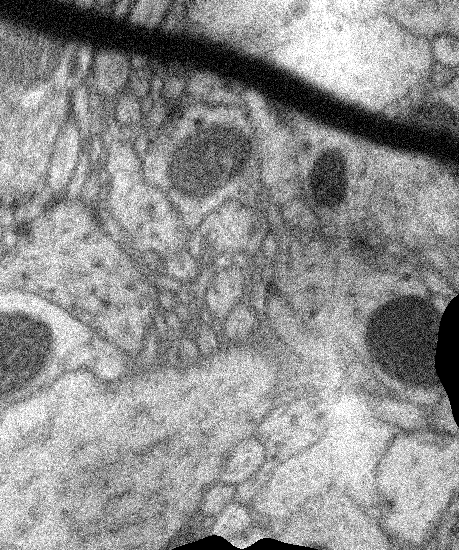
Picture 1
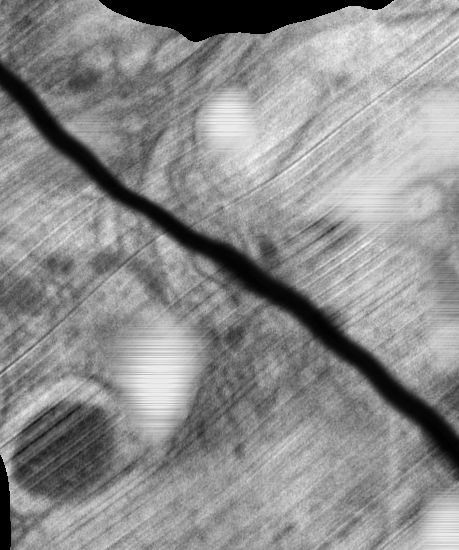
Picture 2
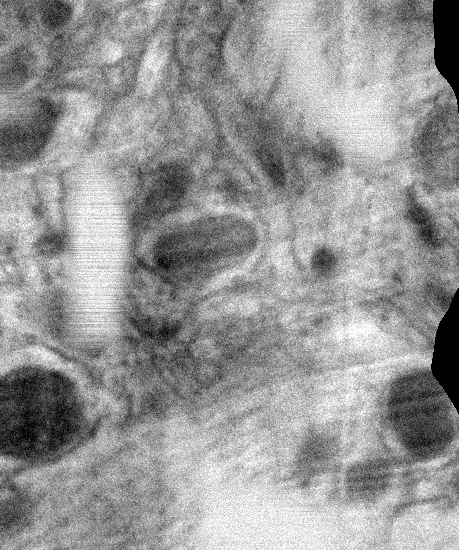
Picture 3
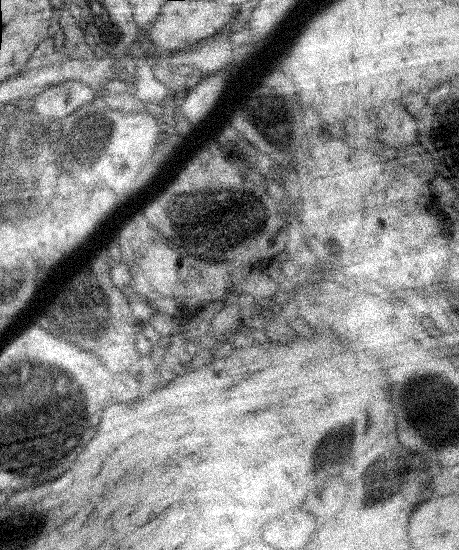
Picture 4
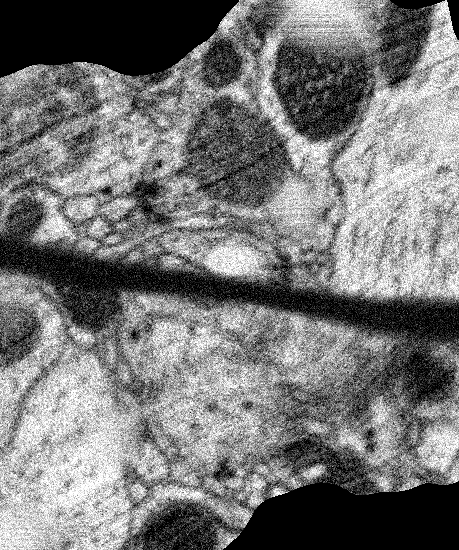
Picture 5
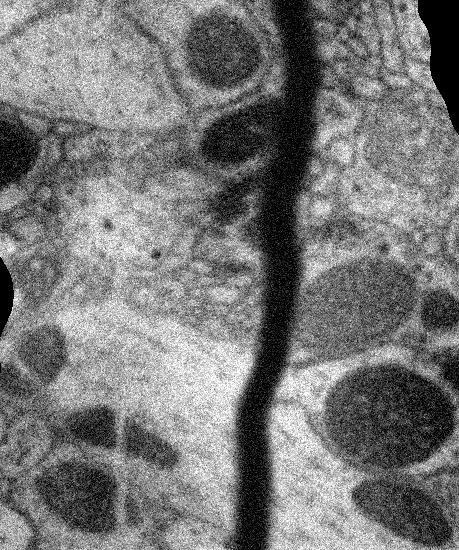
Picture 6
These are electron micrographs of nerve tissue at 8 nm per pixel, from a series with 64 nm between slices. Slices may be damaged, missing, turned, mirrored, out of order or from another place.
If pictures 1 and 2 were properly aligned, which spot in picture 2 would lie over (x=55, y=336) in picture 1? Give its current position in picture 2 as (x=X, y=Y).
(x=108, y=434)

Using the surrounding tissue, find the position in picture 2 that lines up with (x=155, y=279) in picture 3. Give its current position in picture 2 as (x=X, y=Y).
(x=215, y=286)

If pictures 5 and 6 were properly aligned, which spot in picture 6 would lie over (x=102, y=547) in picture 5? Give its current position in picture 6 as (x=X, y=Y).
(x=12, y=87)

